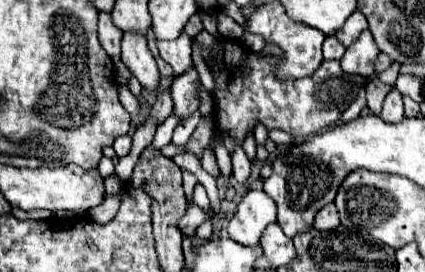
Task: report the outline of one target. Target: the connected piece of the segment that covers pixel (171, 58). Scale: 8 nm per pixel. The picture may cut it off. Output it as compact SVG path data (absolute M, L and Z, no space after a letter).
M180 34L176 40L170 40L170 42L158 40L158 50L160 50L162 60L168 62L174 68L176 76L194 68L194 62L192 62L192 56L190 56L192 44L190 44L188 34Z

